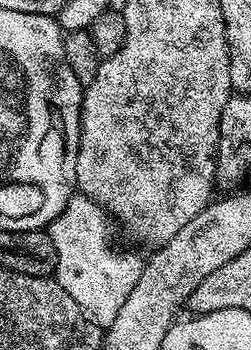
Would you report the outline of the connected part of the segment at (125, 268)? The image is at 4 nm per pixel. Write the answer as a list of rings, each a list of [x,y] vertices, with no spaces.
[[[77,193],[67,201],[63,213],[59,213],[59,217],[55,217],[55,221],[47,228],[55,245],[57,283],[63,285],[67,293],[71,293],[86,315],[102,329],[115,321],[119,309],[123,309],[123,301],[127,301],[131,289],[135,289],[135,281],[139,281],[139,273],[143,273],[145,268],[142,256],[113,247],[113,231],[109,223],[111,216],[104,207]]]

